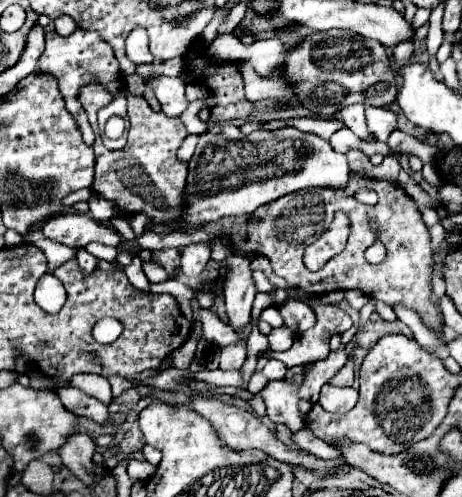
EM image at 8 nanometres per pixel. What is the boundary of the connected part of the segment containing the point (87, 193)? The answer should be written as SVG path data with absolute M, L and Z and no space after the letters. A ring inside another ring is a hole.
M85 188L71 193L64 199L64 206L72 206L73 204L80 201L88 201L91 197L92 191L90 188Z

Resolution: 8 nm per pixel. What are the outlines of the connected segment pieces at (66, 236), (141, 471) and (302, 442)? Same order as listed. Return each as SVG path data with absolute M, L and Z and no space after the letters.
M82 213L56 215L42 225L42 233L44 237L58 241L62 245L74 247L74 249L86 247L88 243L94 243L94 241L102 245L118 247L122 241L122 237L114 229Z
M130 461L130 465L128 465L128 475L130 475L132 479L142 479L142 481L146 481L146 479L150 479L154 473L156 473L156 467L150 465L148 461Z
M302 429L302 431L294 433L294 441L296 441L304 451L312 453L312 455L318 457L318 459L324 459L324 461L328 461L328 459L340 459L340 461L344 463L344 457L340 455L340 449L338 449L338 447L332 447L330 443L318 439L318 437L312 435L308 429Z

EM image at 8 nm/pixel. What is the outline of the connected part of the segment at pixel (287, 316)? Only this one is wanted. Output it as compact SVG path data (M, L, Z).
M288 301L288 305L282 307L282 317L284 325L288 325L288 329L294 335L302 335L304 331L312 329L316 323L316 313L300 301Z

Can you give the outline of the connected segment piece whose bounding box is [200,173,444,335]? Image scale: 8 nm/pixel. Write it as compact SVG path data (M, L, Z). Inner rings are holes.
M352 173L352 183L346 191L320 187L314 191L298 191L284 195L264 207L258 207L252 215L224 217L218 219L218 223L204 223L200 227L226 241L230 247L236 247L236 251L268 257L274 273L298 291L304 291L308 295L322 295L338 289L358 289L364 295L370 295L390 307L404 305L406 309L416 311L428 329L444 335L444 321L440 317L438 305L432 301L434 259L430 233L414 199L396 183L358 177ZM360 189L374 189L378 193L378 203L364 205L356 201L354 193ZM336 211L344 211L350 217L348 243L342 253L334 255L320 271L312 273L302 261L304 249L328 229ZM372 223L376 223L378 229L372 229ZM376 241L382 241L386 245L388 255L380 265L370 265L364 259L364 251Z

